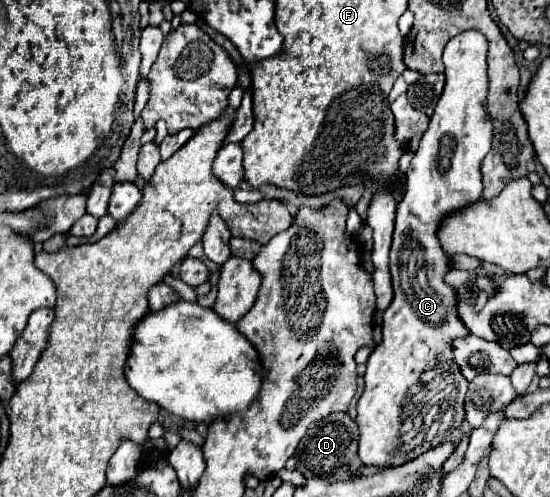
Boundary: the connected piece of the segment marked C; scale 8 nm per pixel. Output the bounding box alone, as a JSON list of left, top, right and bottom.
[358,30,492,466]

